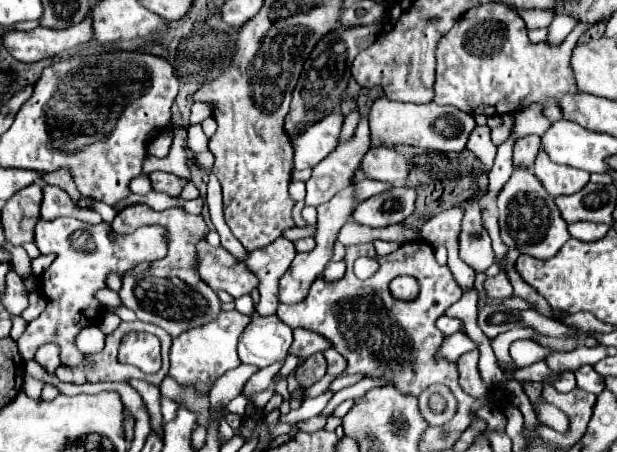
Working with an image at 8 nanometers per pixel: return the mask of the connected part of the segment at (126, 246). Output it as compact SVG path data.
M55 218L51 222L37 222L35 244L45 254L53 252L55 260L39 276L47 308L39 318L27 324L25 332L17 340L18 351L26 362L30 360L32 348L38 348L38 342L53 342L59 346L61 364L75 368L85 364L87 358L87 354L75 348L75 340L83 328L95 326L101 320L103 304L95 298L95 294L101 288L107 288L109 272L123 276L141 262L157 262L165 258L167 230L163 226L143 226L130 235L118 235L111 228L89 228L87 222L75 218Z

